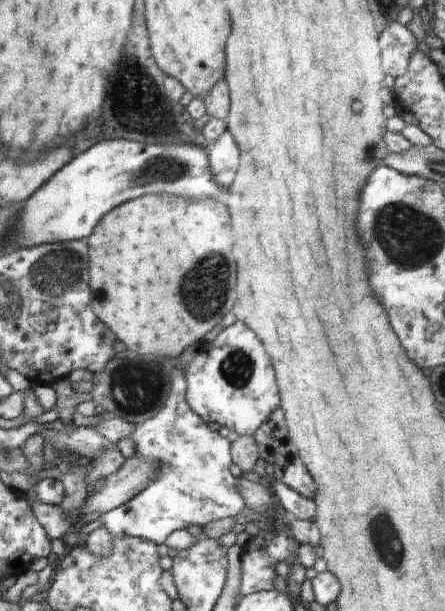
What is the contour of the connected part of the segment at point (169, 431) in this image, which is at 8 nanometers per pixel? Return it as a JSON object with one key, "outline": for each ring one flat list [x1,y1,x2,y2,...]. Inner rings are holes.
{"outline":[[180,365,170,371,170,387,170,395,158,415,136,424,129,435,136,447,135,456,156,463,158,475,154,483,128,503,100,515,103,526,114,537,135,537,161,544,176,530,233,518,244,509,237,477,230,472,231,443,220,432,212,431,187,405,186,381]]}

